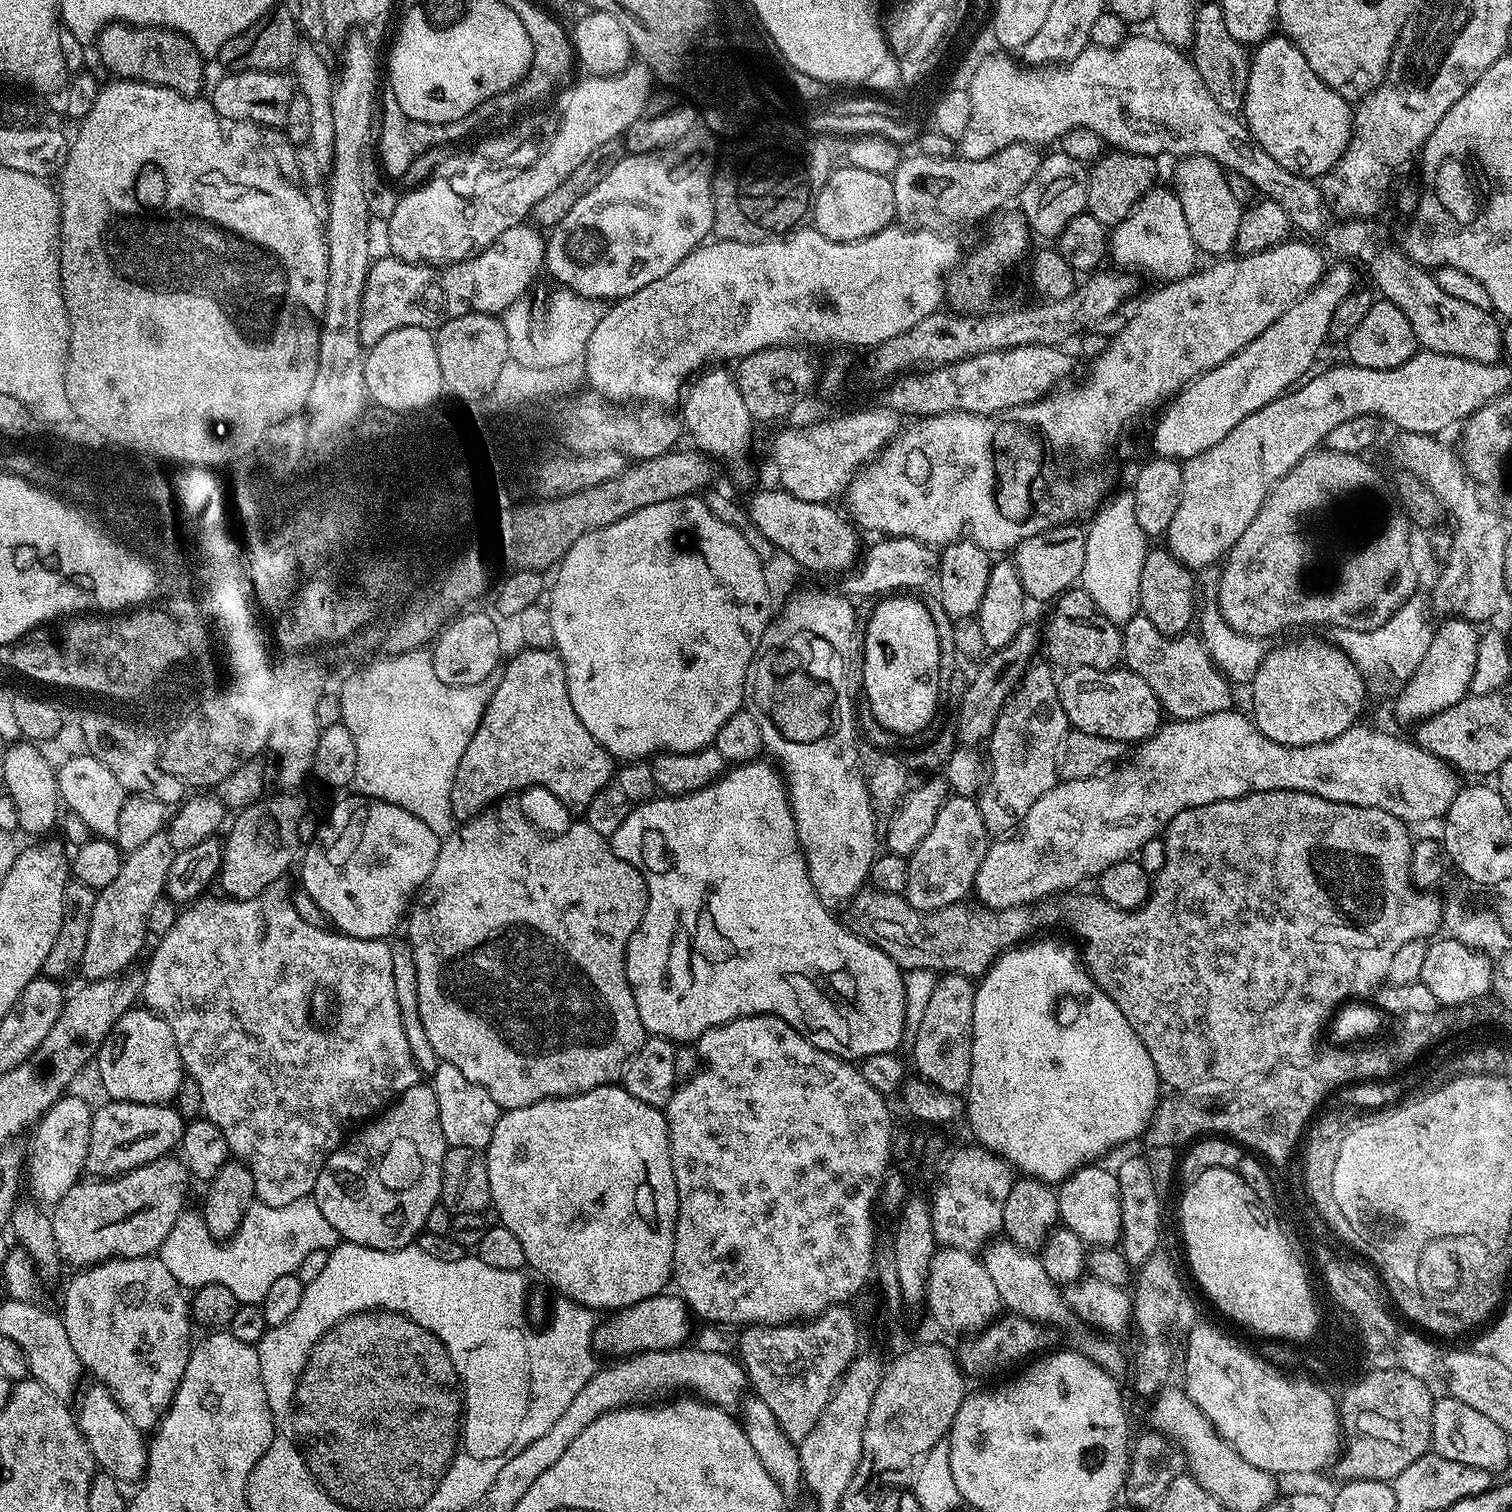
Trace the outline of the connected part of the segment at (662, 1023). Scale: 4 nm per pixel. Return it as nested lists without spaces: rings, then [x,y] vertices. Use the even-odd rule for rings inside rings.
[[[757,758],[747,764],[737,764],[731,770],[725,771],[719,780],[707,784],[697,792],[687,792],[684,796],[661,795],[635,805],[626,822],[622,822],[618,830],[614,830],[610,843],[618,858],[636,865],[648,887],[648,909],[638,930],[634,930],[624,955],[626,978],[638,1006],[638,1018],[648,1036],[660,1036],[677,1046],[688,1046],[699,1040],[706,1030],[736,1020],[740,1016],[777,1016],[785,1020],[791,1028],[798,1030],[802,1038],[818,1046],[818,1050],[849,1062],[859,1062],[874,1054],[896,1052],[899,1044],[906,1040],[904,972],[882,950],[854,935],[847,923],[836,924],[832,917],[835,915],[818,898],[814,882],[810,882],[804,852],[800,849],[796,819],[792,813],[792,804],[788,801],[784,777],[767,759]]]

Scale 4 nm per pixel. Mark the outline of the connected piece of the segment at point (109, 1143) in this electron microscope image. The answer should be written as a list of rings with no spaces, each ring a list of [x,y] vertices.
[[[125,1100],[104,1102],[92,1114],[90,1146],[84,1163],[87,1175],[92,1178],[123,1176],[138,1166],[161,1160],[163,1156],[179,1149],[185,1123],[171,1103],[139,1104]]]

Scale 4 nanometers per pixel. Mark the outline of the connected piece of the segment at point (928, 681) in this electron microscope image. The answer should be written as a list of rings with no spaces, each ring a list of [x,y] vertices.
[[[888,594],[879,601],[880,605],[868,616],[868,625],[863,625],[862,640],[864,636],[864,668],[862,664],[862,692],[868,695],[868,708],[872,716],[888,732],[897,732],[900,736],[916,736],[928,728],[928,723],[936,716],[936,703],[942,696],[942,676],[940,680],[940,632],[936,629],[936,620],[932,612],[920,600],[915,600],[912,594]]]

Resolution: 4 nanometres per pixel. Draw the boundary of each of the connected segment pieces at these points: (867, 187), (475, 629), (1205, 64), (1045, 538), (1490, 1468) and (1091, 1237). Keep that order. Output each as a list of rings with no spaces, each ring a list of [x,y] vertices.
[[[851,166],[839,168],[829,172],[827,182],[811,207],[810,220],[816,231],[834,242],[854,242],[889,227],[896,220],[891,175]]]
[[[468,612],[460,616],[448,629],[441,631],[435,637],[436,649],[431,649],[430,655],[434,674],[442,682],[450,686],[470,686],[483,684],[489,679],[492,671],[497,671],[500,660],[500,632],[496,624],[484,612]]]
[[[1219,2],[1201,3],[1197,7],[1190,59],[1198,74],[1202,74],[1202,82],[1206,82],[1206,90],[1210,90],[1214,102],[1218,102],[1222,110],[1239,113],[1244,106],[1244,95],[1250,90],[1250,56],[1245,45],[1231,36],[1226,26],[1226,14]]]
[[[1069,522],[1059,528],[1051,528],[1049,532],[1039,532],[1014,549],[1014,563],[1020,572],[1025,597],[1052,602],[1079,581],[1086,562],[1088,537],[1083,527],[1076,527],[1080,526]]]
[[[1449,1394],[1442,1395],[1432,1401],[1432,1413],[1430,1414],[1430,1426],[1432,1427],[1431,1451],[1442,1458],[1448,1458],[1453,1462],[1460,1462],[1465,1466],[1477,1467],[1491,1474],[1496,1474],[1499,1468],[1508,1464],[1508,1442],[1510,1436],[1505,1433],[1495,1422],[1466,1406],[1458,1398]]]
[[[1089,1162],[1072,1173],[1059,1185],[1056,1197],[1060,1207],[1059,1219],[1088,1246],[1112,1246],[1119,1241],[1122,1210],[1120,1209],[1120,1187],[1115,1171],[1109,1168],[1095,1168]]]

